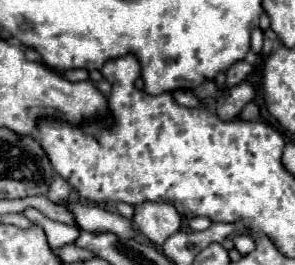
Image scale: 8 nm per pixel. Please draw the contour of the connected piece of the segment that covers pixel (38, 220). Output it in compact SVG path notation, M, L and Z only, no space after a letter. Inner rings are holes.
M30 207L30 209L26 209L26 213L30 215L32 223L36 223L36 225L40 225L44 229L52 249L58 249L58 247L64 247L64 245L72 245L76 241L76 237L80 235L80 231L76 227L52 221L46 215L42 215L38 209L34 209L34 213L32 213L32 207Z

